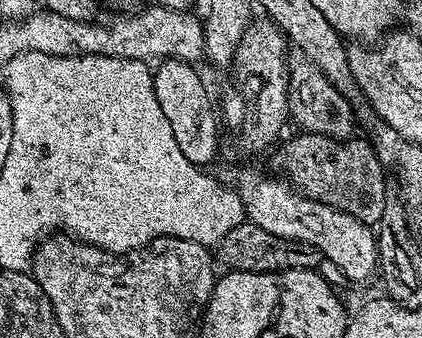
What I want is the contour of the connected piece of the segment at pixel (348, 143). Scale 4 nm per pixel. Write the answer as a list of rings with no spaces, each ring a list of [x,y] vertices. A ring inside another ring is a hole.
[[[297,132],[290,142],[281,146],[277,166],[290,186],[306,194],[311,200],[347,212],[366,224],[380,223],[387,187],[387,171],[373,150],[372,142],[354,136],[348,140],[328,138],[318,134]]]

